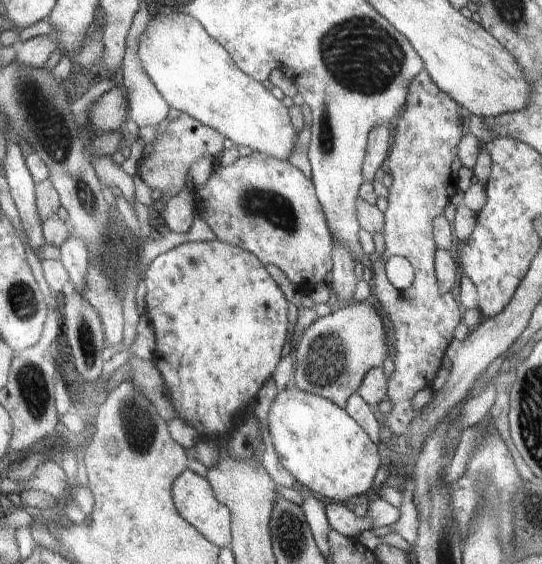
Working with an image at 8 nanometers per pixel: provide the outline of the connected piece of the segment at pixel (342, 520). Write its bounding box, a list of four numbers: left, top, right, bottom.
[326,503,372,538]

